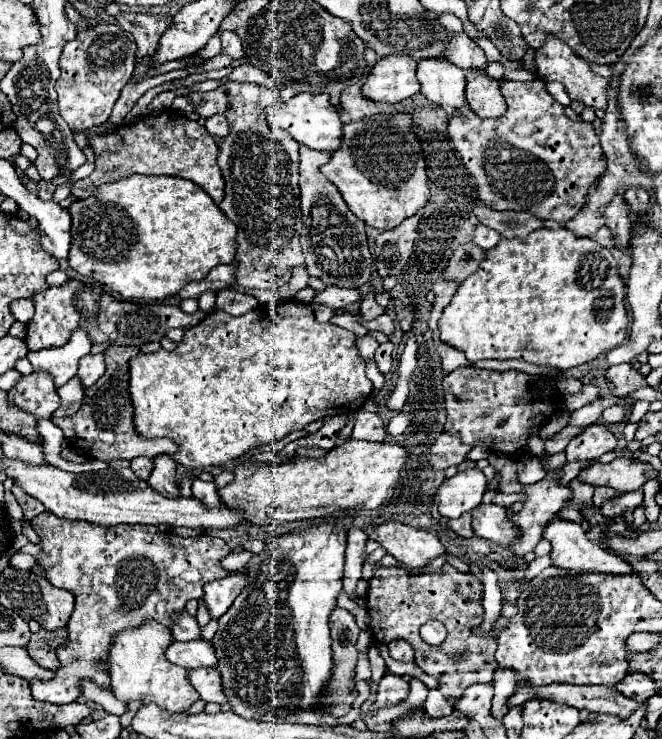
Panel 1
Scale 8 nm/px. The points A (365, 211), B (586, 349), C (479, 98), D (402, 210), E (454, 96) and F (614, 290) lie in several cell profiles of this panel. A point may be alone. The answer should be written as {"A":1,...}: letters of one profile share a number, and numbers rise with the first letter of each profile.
{"A":1,"B":2,"C":3,"D":1,"E":4,"F":2}

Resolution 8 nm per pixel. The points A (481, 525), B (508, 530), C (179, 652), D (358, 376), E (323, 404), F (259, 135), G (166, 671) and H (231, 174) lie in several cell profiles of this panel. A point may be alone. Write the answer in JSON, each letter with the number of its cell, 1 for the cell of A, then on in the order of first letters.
{"A":1,"B":1,"C":2,"D":3,"E":3,"F":4,"G":5,"H":4}

